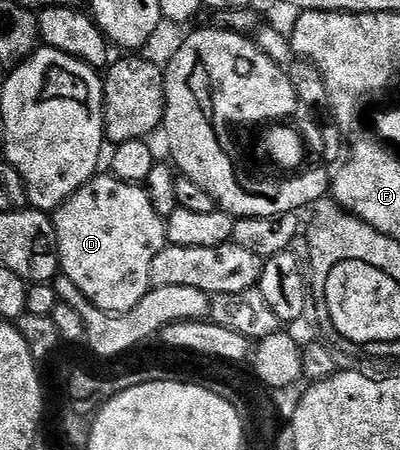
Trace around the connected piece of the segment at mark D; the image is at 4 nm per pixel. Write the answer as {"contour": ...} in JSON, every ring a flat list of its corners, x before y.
{"contour":[[97,173,55,211,52,224,58,237,62,274,70,277,70,281,74,281,74,285,78,285,78,289,82,289,82,293,86,293,86,297,98,305,98,309,110,315,121,315,134,309,134,305,138,305,138,301,142,301,142,297,152,290,154,257,158,257,168,243,168,228,143,186,117,179,111,173]]}

